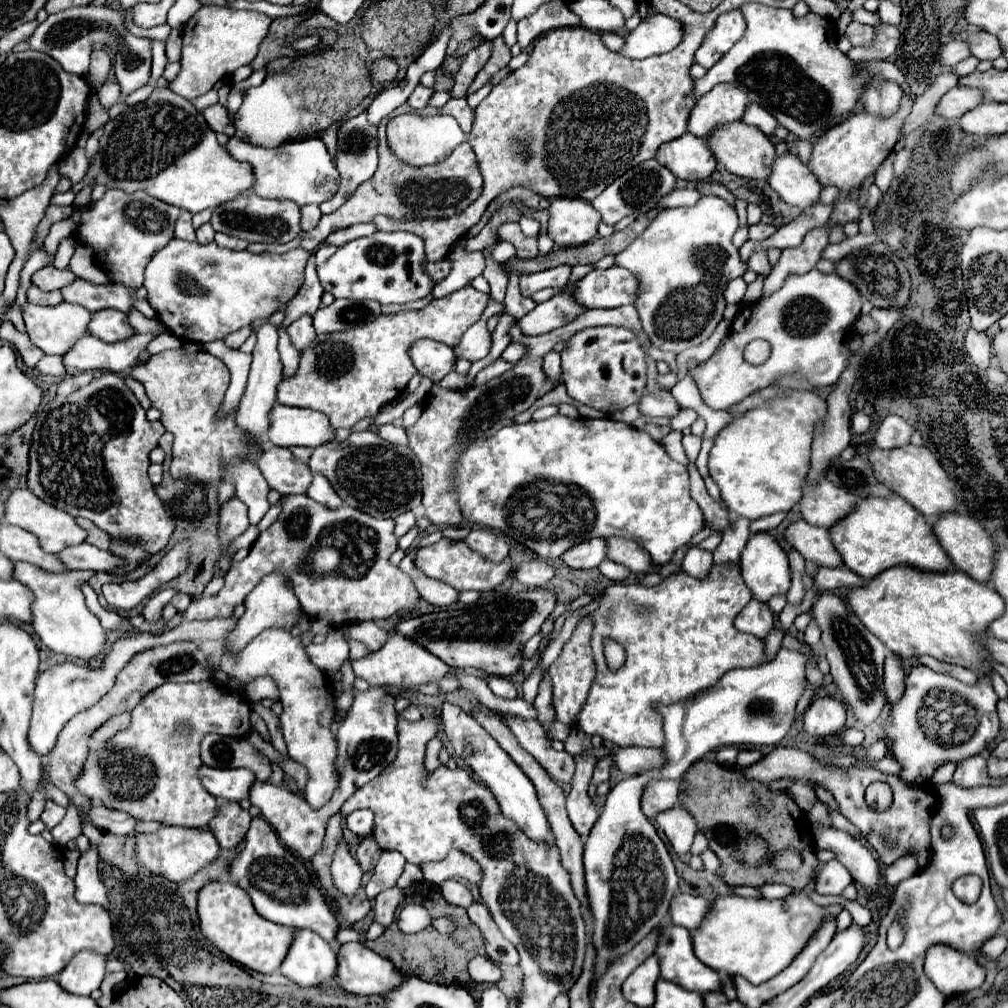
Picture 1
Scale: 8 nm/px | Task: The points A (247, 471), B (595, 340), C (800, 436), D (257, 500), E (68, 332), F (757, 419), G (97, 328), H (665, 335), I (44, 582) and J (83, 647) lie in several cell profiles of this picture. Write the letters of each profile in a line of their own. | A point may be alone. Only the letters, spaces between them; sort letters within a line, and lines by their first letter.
A D
B
C F
E
G
H
I J

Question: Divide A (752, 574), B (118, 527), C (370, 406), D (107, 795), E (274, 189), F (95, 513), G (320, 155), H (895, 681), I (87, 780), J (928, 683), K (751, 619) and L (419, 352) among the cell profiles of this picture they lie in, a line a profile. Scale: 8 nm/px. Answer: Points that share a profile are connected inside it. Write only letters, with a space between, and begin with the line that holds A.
A
B F
C
D I
E G
H
J
K
L

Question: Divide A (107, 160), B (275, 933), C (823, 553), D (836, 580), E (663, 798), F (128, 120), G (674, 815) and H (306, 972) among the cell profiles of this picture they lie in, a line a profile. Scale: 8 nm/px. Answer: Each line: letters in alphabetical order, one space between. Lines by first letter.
A F
B
C
D
E
G
H

